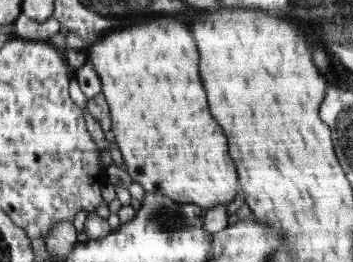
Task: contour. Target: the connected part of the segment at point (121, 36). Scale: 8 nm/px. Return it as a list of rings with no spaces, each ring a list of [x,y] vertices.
[[[154,17],[152,21],[144,21],[144,24],[137,24],[130,29],[118,29],[116,33],[104,35],[97,43],[90,45],[84,50],[89,57],[89,62],[94,65],[95,71],[101,79],[101,93],[105,96],[108,105],[111,106],[112,131],[114,132],[116,143],[122,153],[122,158],[126,164],[126,172],[136,183],[140,183],[145,193],[160,193],[170,197],[172,201],[178,203],[190,203],[198,205],[204,210],[212,209],[216,205],[228,205],[236,195],[240,193],[238,189],[238,179],[236,179],[236,167],[234,161],[228,155],[228,145],[222,129],[214,121],[214,117],[208,111],[206,103],[206,91],[200,79],[200,55],[199,47],[195,41],[194,34],[188,24],[178,17]]]

